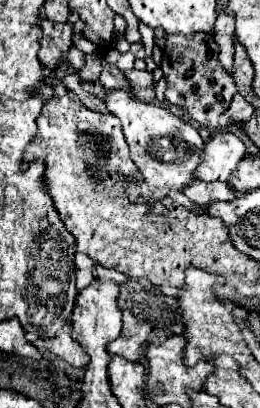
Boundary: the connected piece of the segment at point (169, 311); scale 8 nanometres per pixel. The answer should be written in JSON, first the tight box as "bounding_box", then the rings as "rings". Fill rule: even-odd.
{"bounding_box":[107,280,183,362],"rings":[[[137,280],[123,284],[121,286],[121,296],[119,296],[119,308],[123,312],[123,328],[121,334],[107,344],[109,354],[125,356],[127,360],[137,362],[141,352],[145,350],[149,334],[153,336],[177,336],[183,332],[181,326],[181,310],[177,308],[177,300],[173,296],[161,294],[157,288],[145,288]]]}

